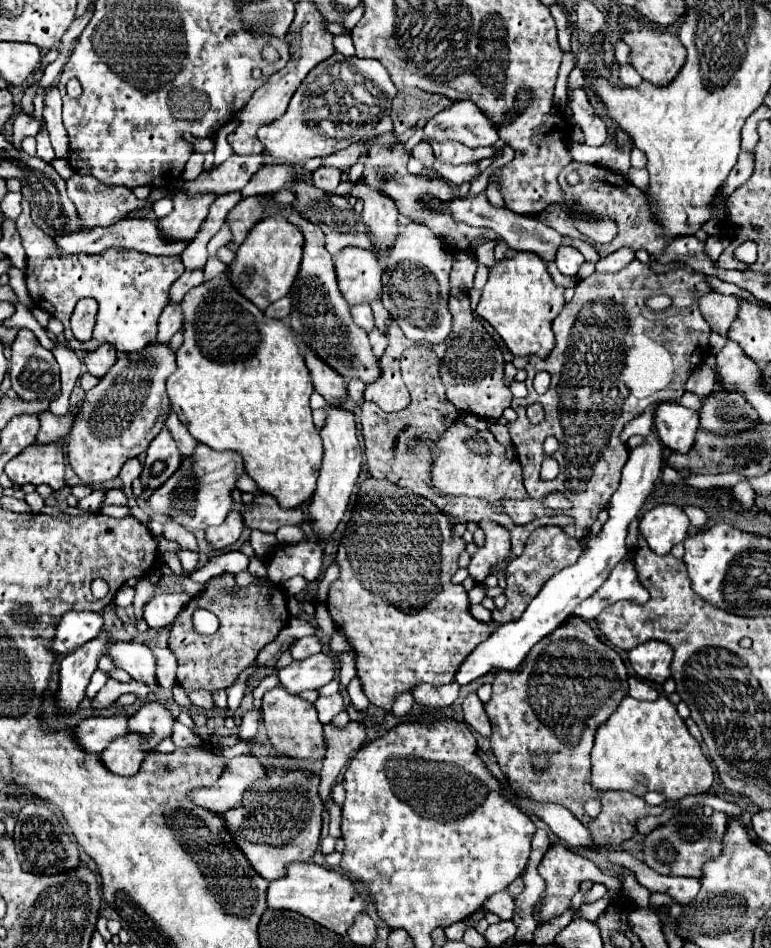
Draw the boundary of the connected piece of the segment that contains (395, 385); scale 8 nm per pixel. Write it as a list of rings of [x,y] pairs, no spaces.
[[[391,324],[387,330],[387,348],[381,356],[381,376],[373,384],[367,384],[363,398],[377,404],[385,412],[399,412],[409,406],[409,390],[401,380],[401,354],[409,348],[409,340],[397,324]]]

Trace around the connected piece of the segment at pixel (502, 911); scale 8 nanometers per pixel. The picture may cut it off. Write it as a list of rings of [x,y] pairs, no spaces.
[[[507,890],[499,892],[499,894],[493,894],[485,904],[483,904],[483,910],[489,910],[493,914],[497,914],[501,920],[511,920],[513,918],[513,898],[509,896]]]

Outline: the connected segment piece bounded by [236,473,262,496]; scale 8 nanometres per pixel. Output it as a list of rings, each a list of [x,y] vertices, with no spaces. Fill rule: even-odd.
[[[246,473],[239,476],[236,489],[243,493],[252,493],[254,496],[262,494],[262,492],[256,487],[255,482]]]

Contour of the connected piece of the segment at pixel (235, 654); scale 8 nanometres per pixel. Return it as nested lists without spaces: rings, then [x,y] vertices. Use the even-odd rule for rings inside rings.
[[[221,574],[211,578],[205,584],[205,590],[201,590],[175,618],[171,636],[169,636],[169,648],[177,656],[179,668],[177,668],[177,680],[189,690],[205,688],[207,692],[229,688],[237,676],[257,658],[259,650],[277,638],[279,630],[287,624],[287,596],[281,586],[277,584],[249,584],[247,588],[237,588],[237,596],[231,596],[233,592],[233,574]],[[195,608],[209,608],[219,620],[221,626],[213,636],[195,636],[191,626],[191,614]]]

